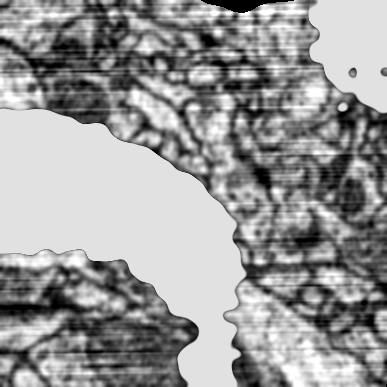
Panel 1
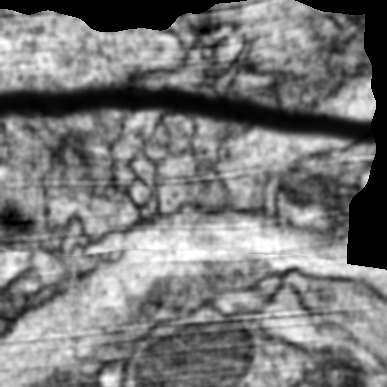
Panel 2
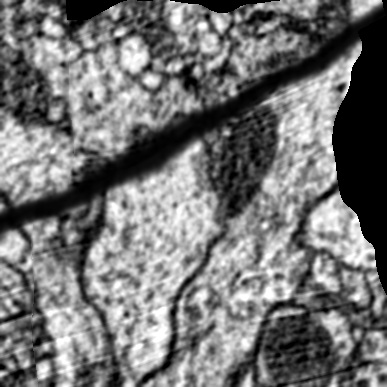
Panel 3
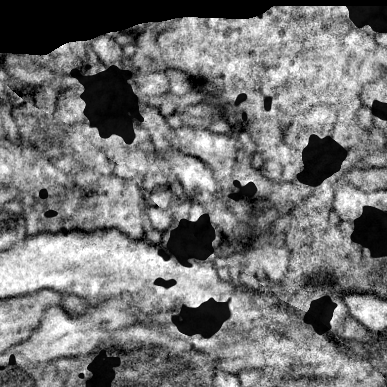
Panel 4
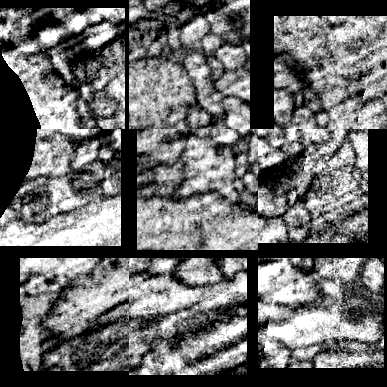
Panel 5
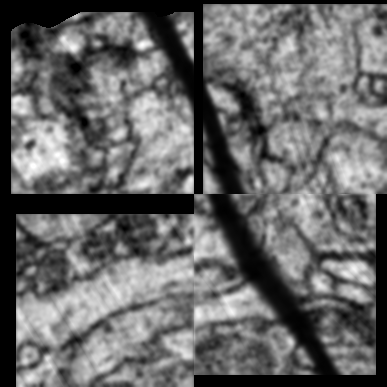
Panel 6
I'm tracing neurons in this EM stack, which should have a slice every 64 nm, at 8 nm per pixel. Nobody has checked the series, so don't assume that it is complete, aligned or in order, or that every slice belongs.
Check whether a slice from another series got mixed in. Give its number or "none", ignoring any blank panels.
3

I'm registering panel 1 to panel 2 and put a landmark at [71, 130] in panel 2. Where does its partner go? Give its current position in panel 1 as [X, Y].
[251, 160]

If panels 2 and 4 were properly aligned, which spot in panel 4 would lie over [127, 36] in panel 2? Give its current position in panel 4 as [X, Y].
[208, 38]

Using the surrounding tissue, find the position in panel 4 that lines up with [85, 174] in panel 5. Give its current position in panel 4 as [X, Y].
[6, 212]

